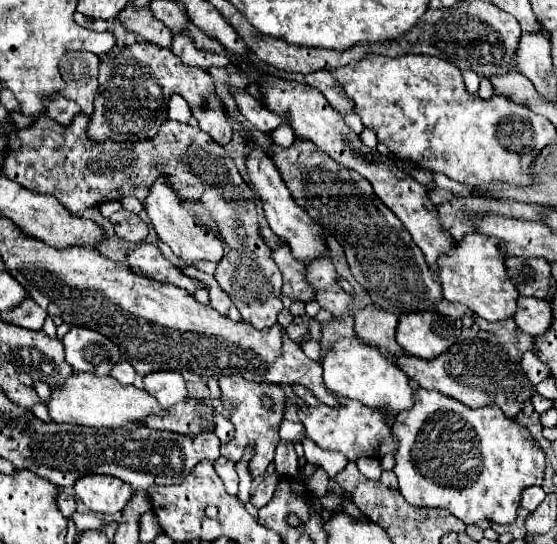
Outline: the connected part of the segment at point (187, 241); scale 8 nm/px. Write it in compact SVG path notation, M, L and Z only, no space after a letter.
M165 174L153 182L149 196L143 200L143 208L147 216L151 218L159 240L165 242L173 250L173 254L181 258L185 264L195 264L197 260L221 262L223 252L225 252L223 240L213 230L209 230L209 226L203 224L201 218L193 210L189 210L189 204L177 196L177 192L173 190Z

